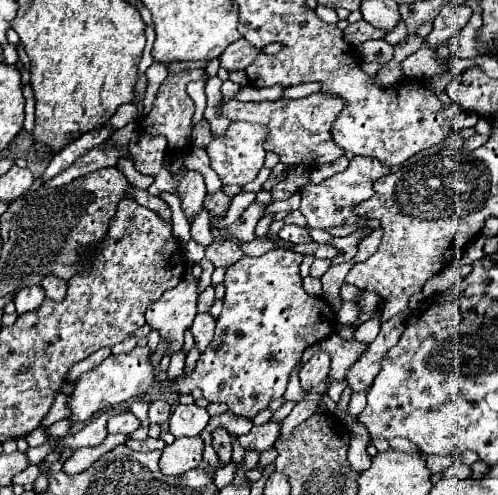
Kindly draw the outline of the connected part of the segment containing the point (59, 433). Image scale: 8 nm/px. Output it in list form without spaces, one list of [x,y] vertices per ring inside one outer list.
[[[64,419],[64,421],[58,421],[58,423],[50,425],[48,427],[48,435],[52,435],[52,437],[64,437],[64,435],[70,435],[70,429],[72,429],[72,421]]]

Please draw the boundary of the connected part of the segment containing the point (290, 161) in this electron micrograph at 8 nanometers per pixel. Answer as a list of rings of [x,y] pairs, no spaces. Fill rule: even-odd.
[[[314,93],[304,99],[280,99],[274,103],[242,103],[232,99],[224,103],[222,115],[230,121],[250,121],[264,125],[268,129],[264,149],[280,155],[280,161],[284,165],[294,167],[304,163],[306,167],[318,167],[332,163],[344,155],[344,151],[332,139],[332,125],[344,105],[344,99],[332,93]]]

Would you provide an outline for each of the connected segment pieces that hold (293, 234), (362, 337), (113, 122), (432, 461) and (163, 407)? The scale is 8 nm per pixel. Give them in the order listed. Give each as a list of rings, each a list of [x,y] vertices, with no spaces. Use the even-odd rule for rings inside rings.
[[[284,225],[278,233],[280,239],[284,241],[290,241],[294,245],[300,245],[300,243],[312,243],[312,237],[308,235],[308,231],[304,227],[298,227],[298,225]]]
[[[372,317],[366,323],[356,327],[354,337],[356,337],[356,341],[372,341],[376,337],[378,329],[380,329],[380,321],[378,321],[378,317]]]
[[[133,103],[121,105],[116,113],[110,118],[109,125],[114,129],[119,129],[133,121],[137,114],[137,107]]]
[[[454,453],[452,457],[438,457],[438,455],[426,455],[426,467],[430,469],[432,475],[444,473],[454,461],[458,459],[458,453]]]
[[[152,401],[150,409],[148,409],[148,415],[150,415],[150,423],[162,425],[170,417],[170,405],[166,401]]]

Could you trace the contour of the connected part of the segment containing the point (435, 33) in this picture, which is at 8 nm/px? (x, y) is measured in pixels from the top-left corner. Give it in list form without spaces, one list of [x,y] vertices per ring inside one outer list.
[[[446,5],[434,19],[434,29],[426,37],[430,47],[436,51],[442,43],[448,43],[458,31],[464,29],[472,15],[472,9],[468,5]]]

